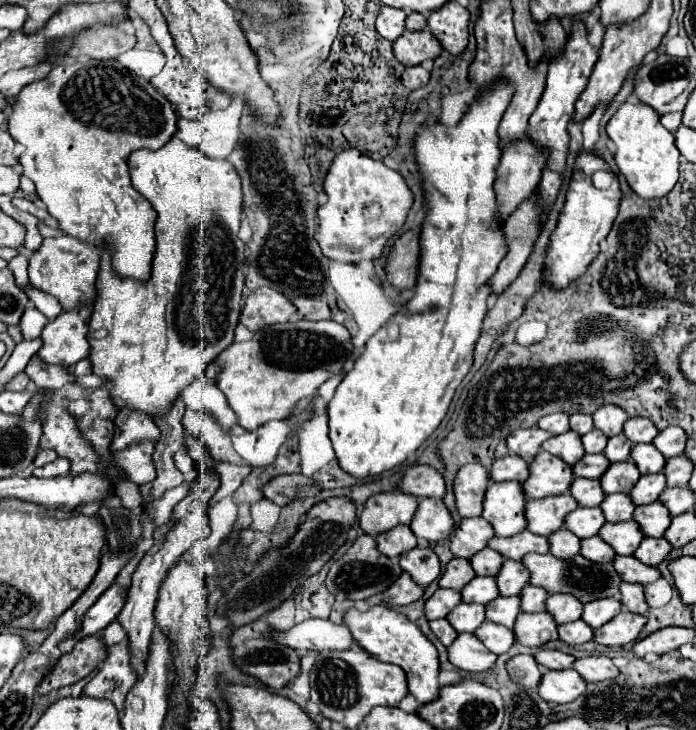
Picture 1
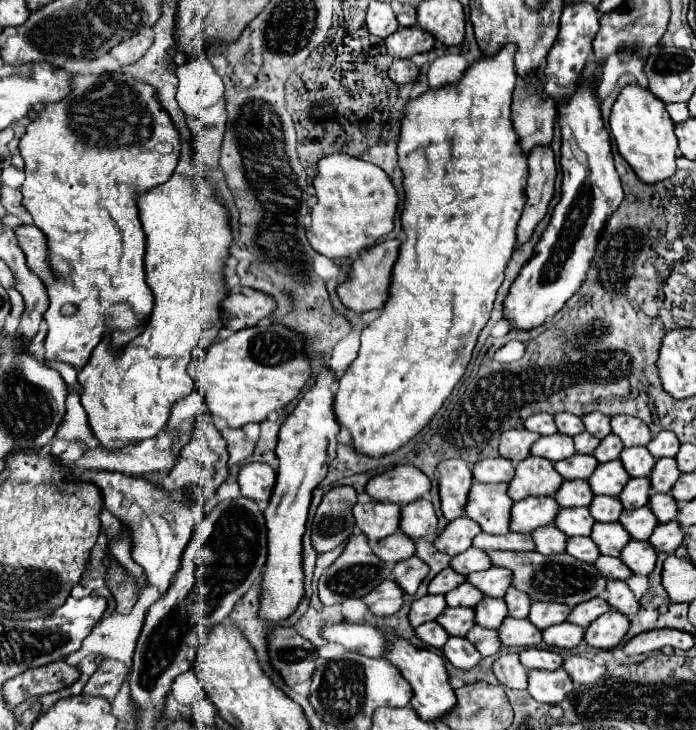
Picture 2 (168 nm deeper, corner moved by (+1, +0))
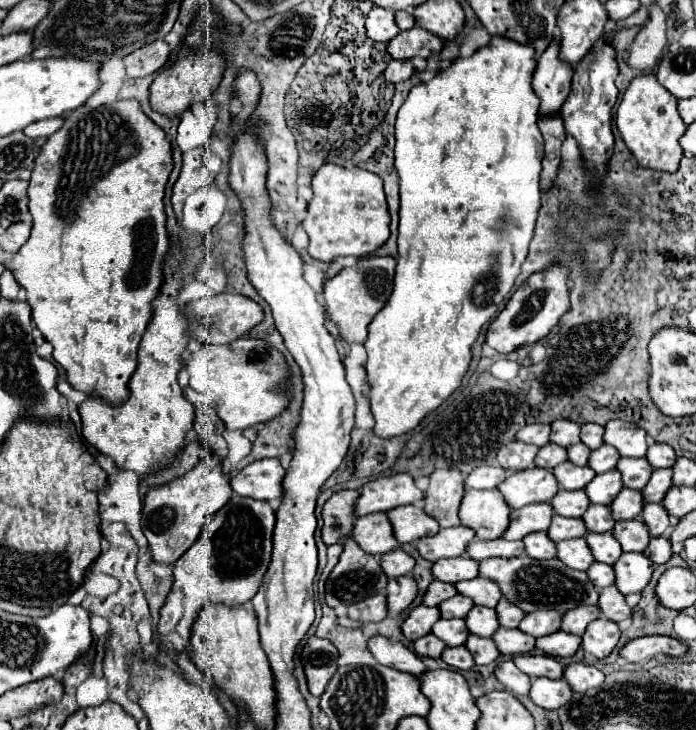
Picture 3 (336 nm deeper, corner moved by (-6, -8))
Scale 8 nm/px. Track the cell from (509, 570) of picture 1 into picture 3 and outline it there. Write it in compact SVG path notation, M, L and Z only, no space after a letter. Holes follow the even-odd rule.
M482 576L468 580L468 582L458 582L454 586L460 594L472 598L474 604L480 604L480 606L494 608L494 604L498 604L498 600L502 598L502 590L498 588L498 584L494 584L494 580L486 580Z

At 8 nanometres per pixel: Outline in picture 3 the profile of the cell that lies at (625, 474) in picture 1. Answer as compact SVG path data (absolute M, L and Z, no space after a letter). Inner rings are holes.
M610 470L606 474L598 474L584 490L586 490L588 498L592 500L592 504L606 504L606 506L610 506L614 496L618 496L618 492L622 488L624 488L622 474L618 470Z

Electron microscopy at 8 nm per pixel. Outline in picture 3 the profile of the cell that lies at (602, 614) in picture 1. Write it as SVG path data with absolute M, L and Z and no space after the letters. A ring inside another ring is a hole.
M596 606L574 608L570 612L564 612L564 616L562 616L562 630L582 636L582 632L586 630L586 624L590 624L590 620L596 620L596 618L600 618L600 612L598 612Z

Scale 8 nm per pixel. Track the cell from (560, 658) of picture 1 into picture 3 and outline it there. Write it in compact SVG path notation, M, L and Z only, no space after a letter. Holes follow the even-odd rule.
M546 654L516 656L516 658L514 658L514 664L516 664L524 674L528 674L530 678L546 676L546 678L550 678L550 680L558 680L558 678L562 678L562 674L564 674L564 666L562 666L556 658L546 656Z

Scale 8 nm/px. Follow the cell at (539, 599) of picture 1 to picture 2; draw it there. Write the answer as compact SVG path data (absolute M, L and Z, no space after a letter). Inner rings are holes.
M509 588L507 594L503 596L505 604L507 604L507 614L511 618L527 618L527 612L531 608L531 600L527 598L525 592L519 592L517 588Z

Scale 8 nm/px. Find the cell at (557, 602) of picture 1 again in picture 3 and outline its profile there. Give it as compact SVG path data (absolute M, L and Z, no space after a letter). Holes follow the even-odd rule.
M530 612L522 622L520 622L520 630L540 638L552 632L558 632L562 624L562 614L560 612Z

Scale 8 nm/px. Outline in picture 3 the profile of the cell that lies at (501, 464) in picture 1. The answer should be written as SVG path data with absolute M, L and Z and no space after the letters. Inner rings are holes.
M480 466L468 474L466 486L476 490L492 490L502 484L502 480L506 480L506 474L508 472L500 466Z

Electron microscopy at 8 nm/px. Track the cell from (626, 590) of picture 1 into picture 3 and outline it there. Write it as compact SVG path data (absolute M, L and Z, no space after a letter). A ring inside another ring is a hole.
M614 586L600 590L598 608L602 610L602 614L608 620L614 620L614 622L622 622L632 616L632 608L626 604L626 596L622 592L618 592L618 588L614 588Z

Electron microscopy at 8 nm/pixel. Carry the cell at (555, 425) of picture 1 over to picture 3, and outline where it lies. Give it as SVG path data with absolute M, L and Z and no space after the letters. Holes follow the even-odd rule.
M526 424L516 434L518 440L534 446L546 446L550 442L550 426L548 424Z

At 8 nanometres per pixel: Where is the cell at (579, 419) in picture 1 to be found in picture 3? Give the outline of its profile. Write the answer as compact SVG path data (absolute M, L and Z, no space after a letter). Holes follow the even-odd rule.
M556 420L552 422L552 436L550 440L554 444L560 444L564 448L580 442L580 424L570 420Z

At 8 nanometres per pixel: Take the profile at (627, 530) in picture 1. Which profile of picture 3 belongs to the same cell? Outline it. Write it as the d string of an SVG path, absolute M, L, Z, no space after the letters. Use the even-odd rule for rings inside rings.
M602 532L602 534L588 534L586 542L598 562L604 564L614 564L618 556L622 554L622 546L614 540L612 532Z

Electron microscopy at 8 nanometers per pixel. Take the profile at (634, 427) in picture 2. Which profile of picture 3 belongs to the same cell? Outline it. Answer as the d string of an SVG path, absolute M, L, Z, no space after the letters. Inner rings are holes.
M610 420L606 424L604 442L618 448L620 456L630 456L630 458L642 458L646 456L648 450L646 430L638 428L638 424L634 422L624 422L624 420Z

